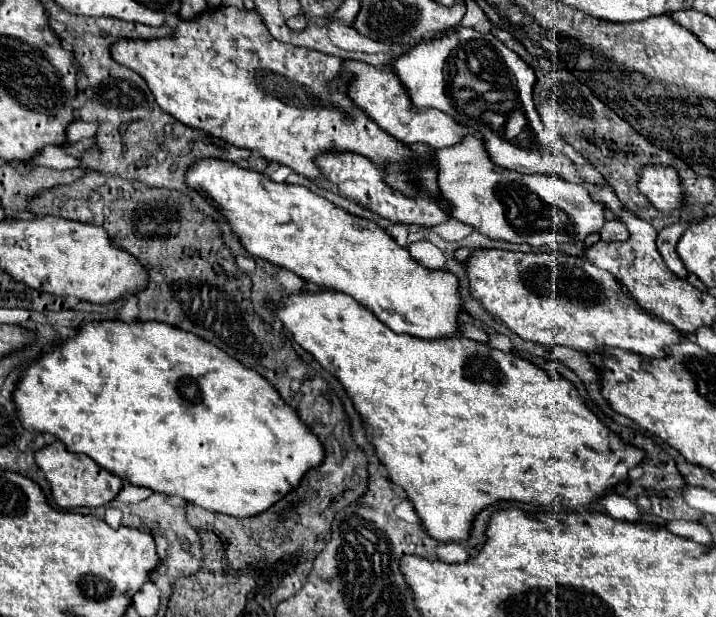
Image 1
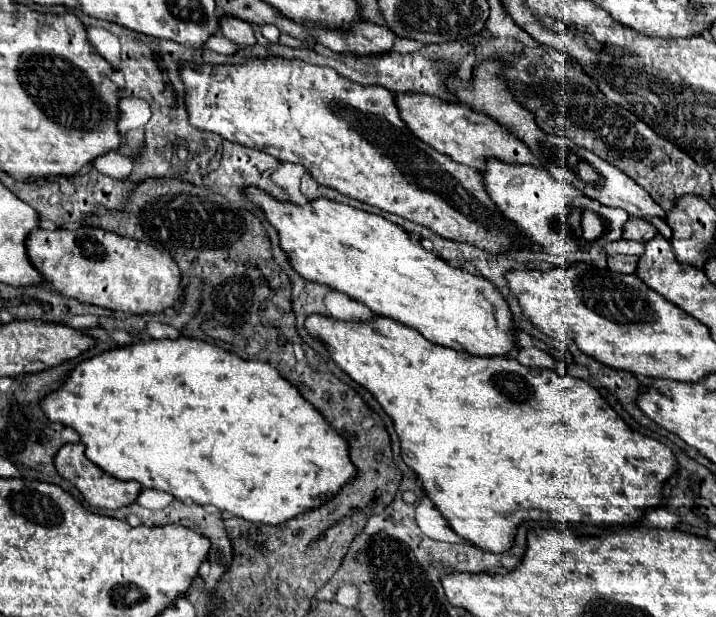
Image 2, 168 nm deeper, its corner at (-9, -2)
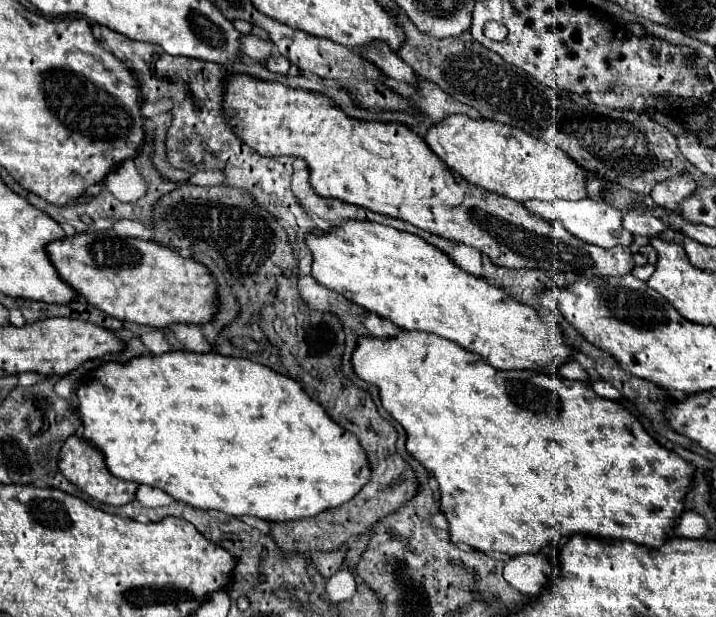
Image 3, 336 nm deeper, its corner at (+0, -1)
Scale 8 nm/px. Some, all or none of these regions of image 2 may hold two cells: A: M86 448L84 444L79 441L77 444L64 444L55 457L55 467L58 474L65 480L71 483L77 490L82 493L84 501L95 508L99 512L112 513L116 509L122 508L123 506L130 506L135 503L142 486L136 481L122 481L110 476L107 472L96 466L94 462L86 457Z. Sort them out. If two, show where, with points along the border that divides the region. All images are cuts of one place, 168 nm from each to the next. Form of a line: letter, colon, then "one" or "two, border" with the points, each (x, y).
A: one

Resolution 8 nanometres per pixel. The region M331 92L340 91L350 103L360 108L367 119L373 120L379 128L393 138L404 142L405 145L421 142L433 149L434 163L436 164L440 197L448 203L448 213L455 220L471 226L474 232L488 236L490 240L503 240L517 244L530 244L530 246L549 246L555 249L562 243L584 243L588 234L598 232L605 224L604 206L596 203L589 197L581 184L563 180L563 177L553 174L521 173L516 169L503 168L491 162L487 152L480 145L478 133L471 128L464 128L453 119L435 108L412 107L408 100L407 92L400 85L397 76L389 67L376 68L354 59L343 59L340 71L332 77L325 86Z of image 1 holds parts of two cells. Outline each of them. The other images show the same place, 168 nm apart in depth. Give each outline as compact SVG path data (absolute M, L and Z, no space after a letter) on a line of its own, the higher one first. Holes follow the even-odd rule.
M343 59L339 73L328 81L325 90L329 94L340 91L344 96L347 96L347 99L350 99L350 103L364 112L367 119L373 120L379 128L393 138L404 142L405 145L421 142L434 150L451 146L466 135L479 137L475 130L464 128L452 116L448 116L440 110L428 107L412 107L403 85L400 85L397 76L389 67L380 69L368 64L368 62Z
M466 135L451 146L433 150L440 197L448 203L448 213L455 220L471 226L474 232L488 236L490 240L503 240L530 246L549 246L555 249L562 243L584 243L588 234L598 232L605 224L604 206L589 197L581 184L563 180L553 174L521 173L516 169L503 168L491 162L480 145L479 137Z

